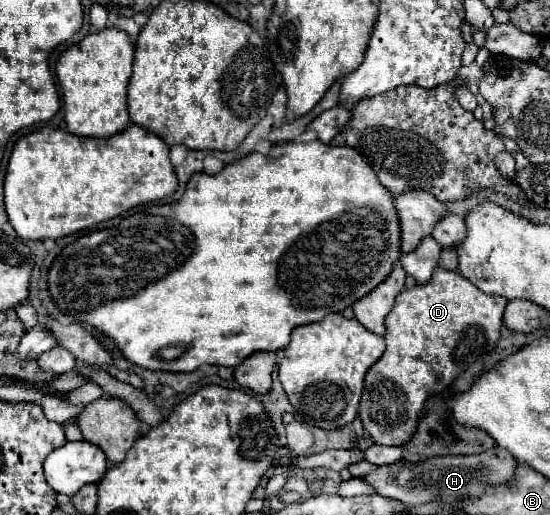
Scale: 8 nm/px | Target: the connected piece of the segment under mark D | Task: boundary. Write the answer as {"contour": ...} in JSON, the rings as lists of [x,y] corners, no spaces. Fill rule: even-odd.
{"contour":[[[435,268],[433,276],[427,284],[417,284],[413,288],[405,288],[397,298],[393,310],[385,318],[385,342],[387,350],[375,362],[365,376],[363,396],[359,404],[359,418],[363,428],[373,436],[375,444],[401,446],[405,444],[413,432],[417,430],[419,414],[423,410],[423,402],[431,392],[439,394],[479,356],[487,354],[499,340],[503,312],[507,308],[507,298],[487,296],[475,284],[461,278],[459,272]]]}

